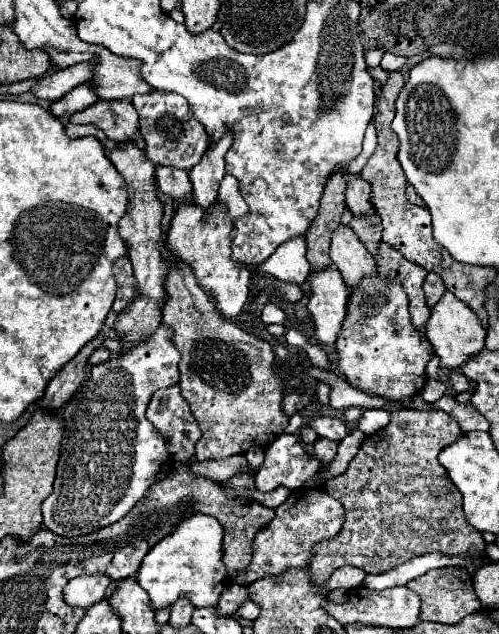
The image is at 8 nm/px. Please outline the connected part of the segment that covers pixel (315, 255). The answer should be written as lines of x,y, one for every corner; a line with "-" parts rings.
333,174
325,186
325,192
321,196
321,206
317,218
311,222
311,228
307,230
307,260
311,264
311,270
323,270
331,264
329,258
329,240
331,232
341,224
341,214
345,210
343,200
343,180
347,174

